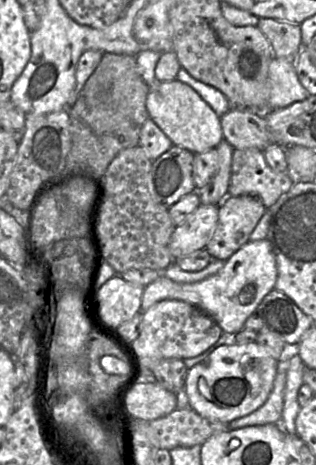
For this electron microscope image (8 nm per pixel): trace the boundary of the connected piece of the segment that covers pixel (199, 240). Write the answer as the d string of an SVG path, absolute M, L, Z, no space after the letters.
M200 204L181 224L176 225L169 244L173 260L205 249L219 217L219 205Z

